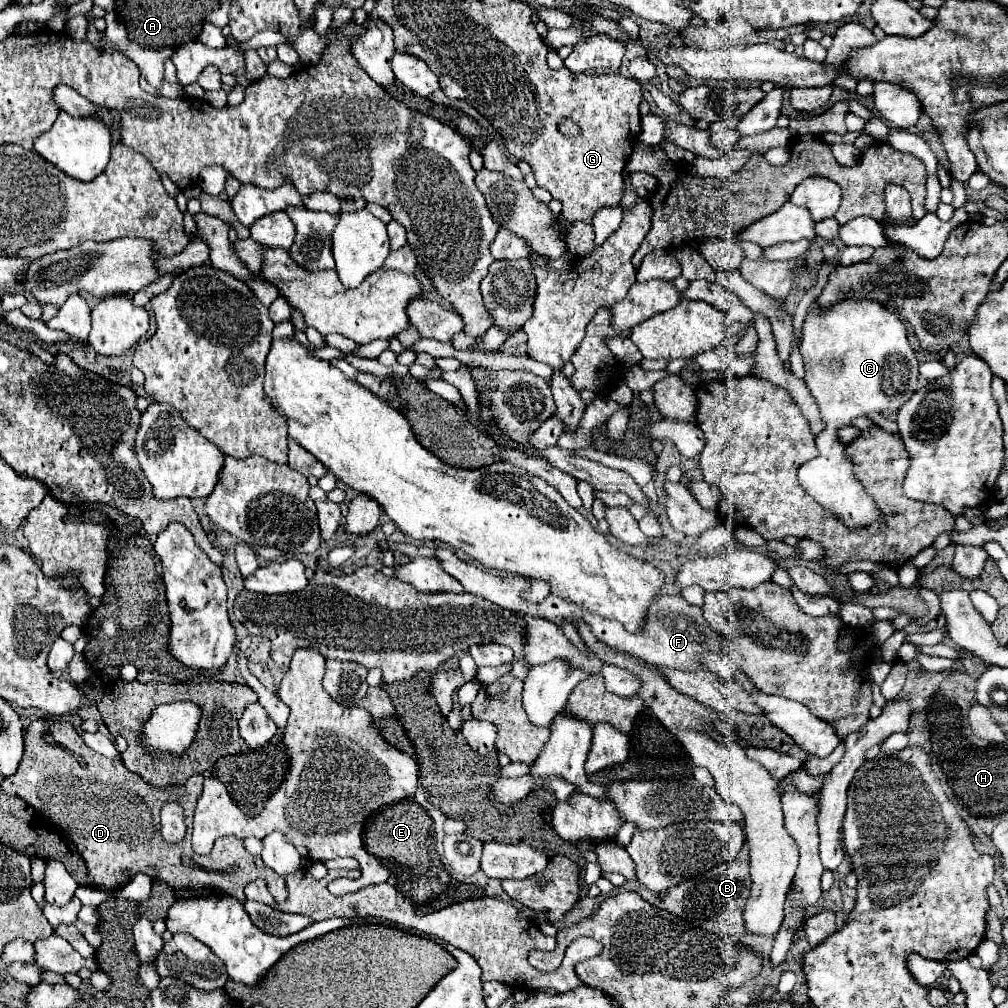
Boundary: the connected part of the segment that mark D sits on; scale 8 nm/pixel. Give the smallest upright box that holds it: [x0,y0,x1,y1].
[1,719,287,903]

